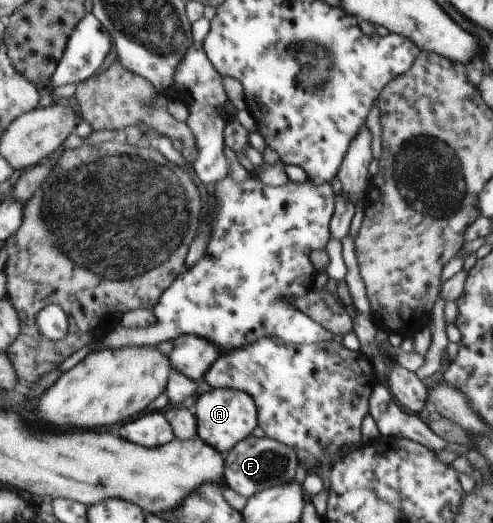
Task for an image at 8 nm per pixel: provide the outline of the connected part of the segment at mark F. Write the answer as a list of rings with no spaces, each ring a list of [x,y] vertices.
[[[248,436],[225,455],[225,486],[237,491],[248,500],[271,486],[285,486],[295,480],[295,470],[299,464],[299,456],[295,449],[287,446],[273,437],[256,438]]]

